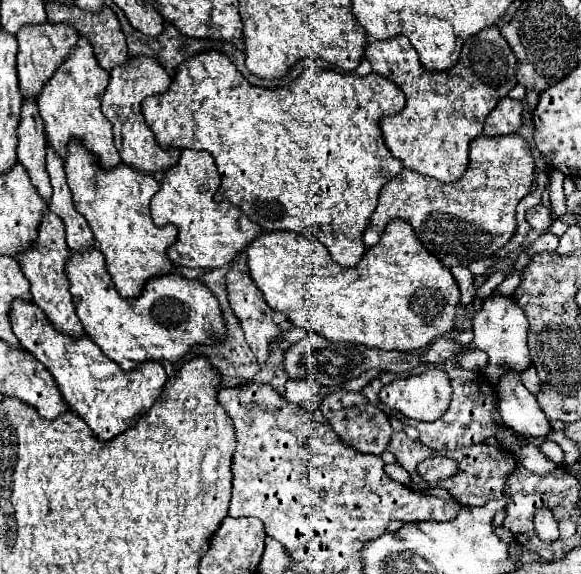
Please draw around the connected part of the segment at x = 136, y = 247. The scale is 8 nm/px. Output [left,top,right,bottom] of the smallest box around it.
[64,145,178,299]

